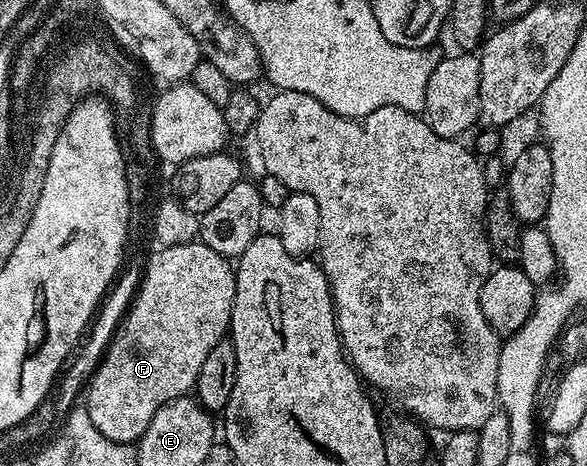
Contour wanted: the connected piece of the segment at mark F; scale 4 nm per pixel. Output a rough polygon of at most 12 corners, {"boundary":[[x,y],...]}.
{"boundary":[[161,246],[83,392],[140,441],[226,339],[237,273]]}

